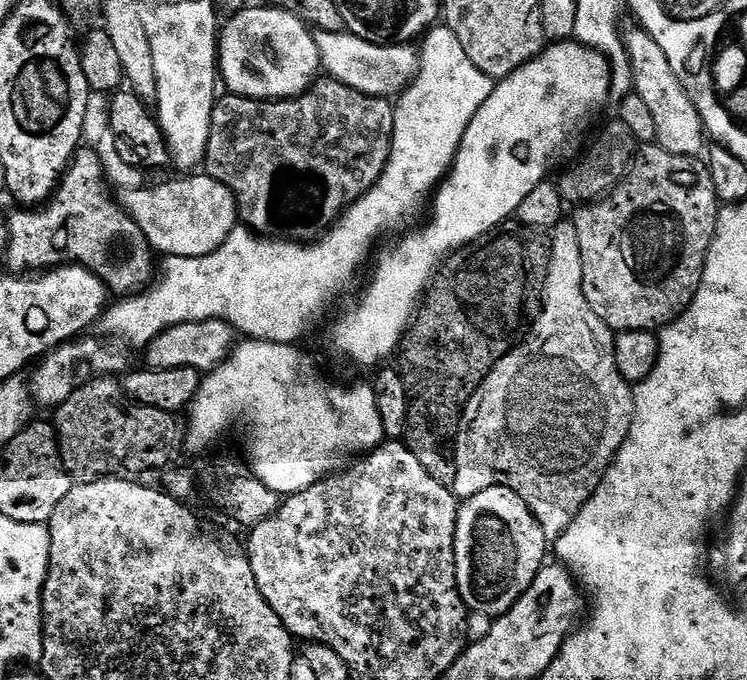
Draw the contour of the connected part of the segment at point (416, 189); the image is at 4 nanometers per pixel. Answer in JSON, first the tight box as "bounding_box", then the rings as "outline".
{"bounding_box":[94,26,494,346],"outline":[[[436,26],[423,37],[424,48],[419,49],[420,67],[412,83],[400,93],[394,104],[394,130],[392,153],[384,173],[374,187],[355,204],[349,204],[344,215],[318,240],[298,244],[286,240],[261,238],[244,226],[234,231],[214,250],[198,258],[164,256],[164,269],[159,269],[158,279],[139,294],[128,294],[104,309],[94,325],[100,338],[115,338],[120,342],[146,346],[158,334],[179,324],[201,324],[204,320],[223,320],[232,325],[237,333],[254,340],[275,344],[296,344],[308,332],[308,327],[328,308],[328,303],[339,292],[344,292],[356,280],[360,267],[373,255],[372,247],[379,236],[396,228],[430,193],[447,177],[464,131],[470,126],[474,114],[486,102],[494,84],[482,74],[464,53],[460,39],[447,26]]]}

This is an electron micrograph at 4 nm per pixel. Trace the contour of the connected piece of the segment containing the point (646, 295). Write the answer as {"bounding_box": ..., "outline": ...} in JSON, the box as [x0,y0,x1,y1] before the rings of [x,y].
{"bounding_box":[574,146,721,334],"outline":[[[648,146],[637,155],[631,172],[607,196],[575,209],[574,223],[578,234],[578,242],[580,243],[580,253],[582,254],[584,297],[586,302],[590,302],[590,310],[594,310],[594,314],[598,314],[598,318],[604,324],[605,329],[611,330],[613,328],[613,333],[616,334],[652,332],[663,328],[665,324],[672,323],[677,316],[683,314],[692,305],[696,290],[700,286],[700,279],[704,277],[704,259],[708,257],[708,251],[716,233],[716,220],[720,216],[721,207],[720,201],[716,199],[714,178],[710,178],[710,170],[703,159],[670,154],[662,147]]]}

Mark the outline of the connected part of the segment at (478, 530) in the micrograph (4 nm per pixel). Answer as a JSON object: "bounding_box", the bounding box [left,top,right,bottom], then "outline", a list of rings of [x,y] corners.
{"bounding_box":[456,484,549,618],"outline":[[[500,484],[474,494],[474,498],[463,501],[462,508],[476,517],[472,520],[472,553],[468,556],[468,569],[465,572],[464,569],[457,571],[456,574],[460,593],[469,613],[476,615],[477,612],[480,616],[499,618],[520,601],[540,569],[545,567],[544,551],[547,548],[549,551],[549,537],[545,536],[536,515],[530,510],[530,506],[526,506],[524,499],[514,490],[503,488]]]}

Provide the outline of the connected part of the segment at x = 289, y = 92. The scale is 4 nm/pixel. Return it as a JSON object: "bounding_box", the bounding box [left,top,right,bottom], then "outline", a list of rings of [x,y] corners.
{"bounding_box":[218,6,322,100],"outline":[[[271,6],[244,8],[228,25],[223,25],[218,37],[219,75],[231,95],[248,96],[252,100],[291,100],[307,92],[321,75],[322,61],[316,37],[295,11]]]}

